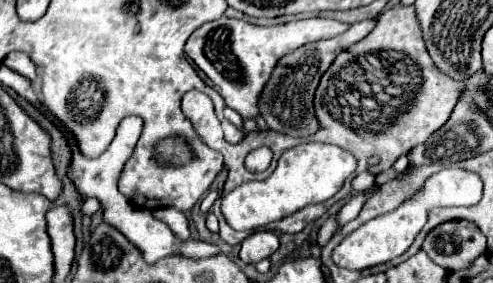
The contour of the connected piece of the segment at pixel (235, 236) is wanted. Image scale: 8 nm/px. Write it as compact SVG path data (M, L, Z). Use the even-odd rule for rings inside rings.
M220 199L214 203L212 211L218 215L218 221L220 221L220 237L222 237L228 245L240 245L246 237L254 233L254 231L234 231L234 229L224 221L224 215L222 215L222 211L220 211Z

